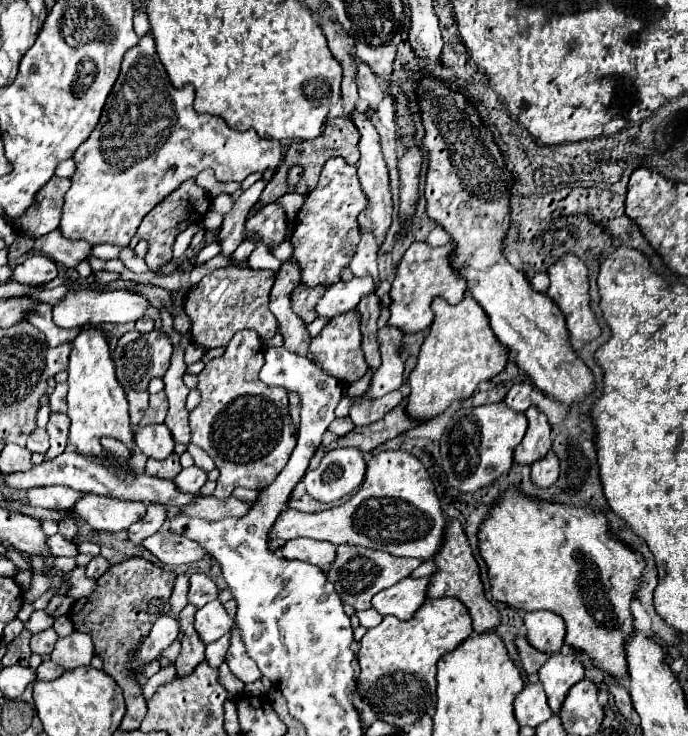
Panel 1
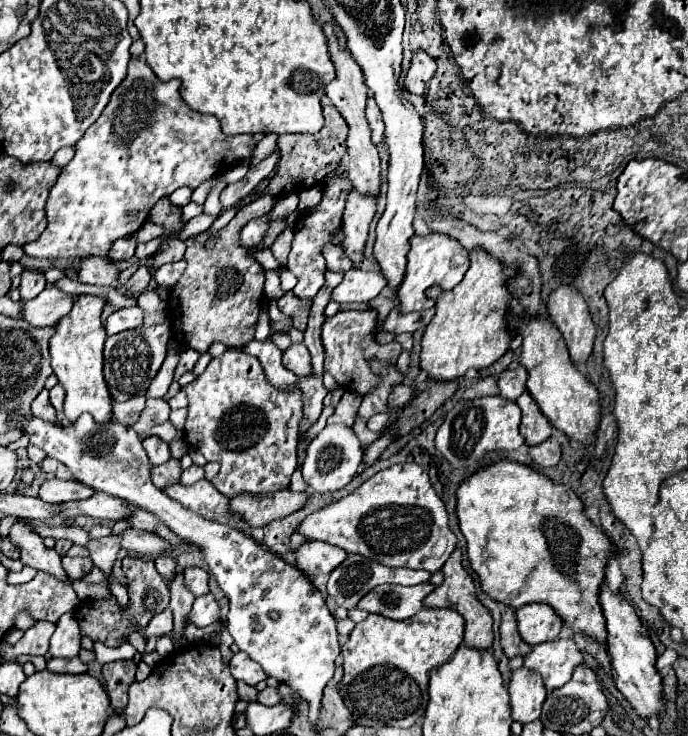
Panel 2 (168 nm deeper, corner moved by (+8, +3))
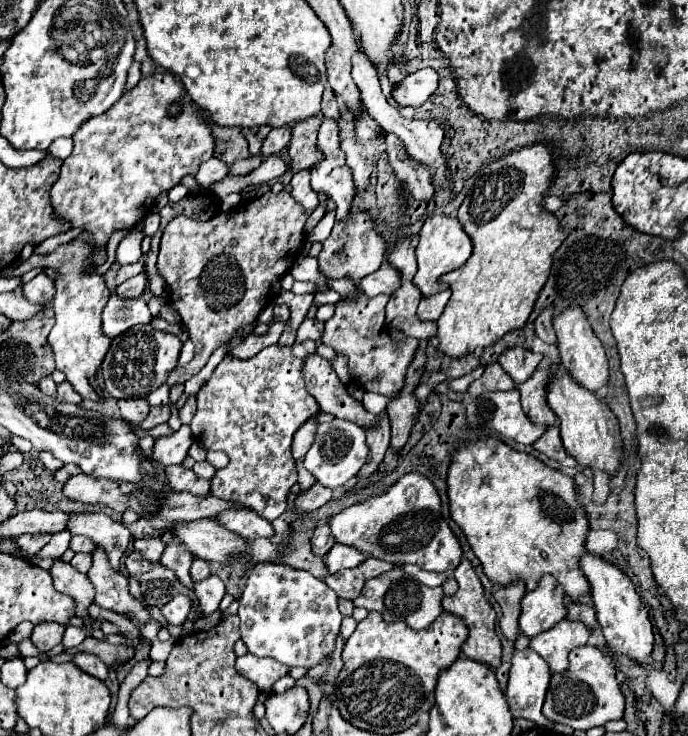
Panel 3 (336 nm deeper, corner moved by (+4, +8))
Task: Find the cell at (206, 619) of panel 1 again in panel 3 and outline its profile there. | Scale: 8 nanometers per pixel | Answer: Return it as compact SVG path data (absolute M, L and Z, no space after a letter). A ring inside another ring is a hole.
M210 576L208 580L202 580L194 586L194 592L200 600L200 608L202 608L202 614L204 616L210 616L218 610L220 606L220 600L224 598L226 590L224 590L224 584L218 576Z

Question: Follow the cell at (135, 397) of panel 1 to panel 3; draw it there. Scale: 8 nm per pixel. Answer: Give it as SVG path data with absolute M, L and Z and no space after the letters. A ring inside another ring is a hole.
M134 398L134 400L118 400L118 408L120 408L120 416L124 420L138 426L148 416L150 404L146 398Z

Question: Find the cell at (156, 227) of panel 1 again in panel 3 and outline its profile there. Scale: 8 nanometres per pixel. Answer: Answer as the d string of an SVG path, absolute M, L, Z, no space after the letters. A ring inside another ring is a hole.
M142 272L142 274L126 280L124 284L120 284L120 286L116 288L116 294L118 294L120 298L140 298L142 292L144 292L144 288L146 288L146 282L148 282L148 280L146 280L146 274Z

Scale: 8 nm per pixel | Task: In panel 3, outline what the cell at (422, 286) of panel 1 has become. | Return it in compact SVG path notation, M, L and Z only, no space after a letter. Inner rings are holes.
M428 216L420 234L418 234L418 246L416 246L416 260L418 260L418 272L414 276L416 288L422 292L422 296L432 296L440 292L438 278L464 266L466 260L472 254L472 240L462 230L462 224L456 218L448 216Z

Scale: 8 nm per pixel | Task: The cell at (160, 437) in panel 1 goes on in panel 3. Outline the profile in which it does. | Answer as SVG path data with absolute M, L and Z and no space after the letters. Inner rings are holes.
M182 426L172 436L160 436L160 438L156 438L156 444L152 448L150 460L158 462L162 466L182 464L182 460L186 458L188 448L192 446L192 442L194 442L194 436L190 432L190 426Z

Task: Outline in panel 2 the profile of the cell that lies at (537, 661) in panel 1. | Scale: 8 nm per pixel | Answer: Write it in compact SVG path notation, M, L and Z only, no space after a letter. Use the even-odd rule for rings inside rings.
M506 607L504 615L502 615L502 623L500 623L500 639L502 639L502 649L508 657L516 657L522 655L526 657L530 653L530 645L522 641L518 629L516 629L516 617L514 617L514 609Z

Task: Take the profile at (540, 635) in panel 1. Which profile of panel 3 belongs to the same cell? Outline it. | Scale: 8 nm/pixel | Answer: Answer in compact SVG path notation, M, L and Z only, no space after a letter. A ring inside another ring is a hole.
M542 576L536 590L526 592L522 598L522 614L520 614L520 630L528 638L538 636L544 630L556 626L562 618L566 618L564 590L552 576Z

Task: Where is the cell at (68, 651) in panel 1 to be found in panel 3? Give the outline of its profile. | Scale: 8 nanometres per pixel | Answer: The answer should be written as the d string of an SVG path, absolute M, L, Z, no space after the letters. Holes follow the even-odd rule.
M66 626L62 646L64 646L66 650L76 648L76 646L78 646L78 644L80 644L84 638L86 638L86 634L84 634L84 630L82 630L82 628L76 628L76 626Z

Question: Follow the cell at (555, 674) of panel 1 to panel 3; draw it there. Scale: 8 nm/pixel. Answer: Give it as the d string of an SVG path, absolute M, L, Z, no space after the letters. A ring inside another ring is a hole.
M560 620L554 628L530 638L530 648L538 652L550 666L550 672L564 672L568 668L568 654L588 642L588 628L582 622Z

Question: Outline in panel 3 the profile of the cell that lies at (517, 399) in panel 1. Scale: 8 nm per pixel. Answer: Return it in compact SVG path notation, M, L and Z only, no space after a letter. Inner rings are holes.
M510 348L510 350L506 350L498 358L500 366L504 368L504 372L516 384L526 382L534 374L534 370L536 370L536 366L538 366L540 360L542 360L542 354L534 354L534 352L524 350L524 348Z

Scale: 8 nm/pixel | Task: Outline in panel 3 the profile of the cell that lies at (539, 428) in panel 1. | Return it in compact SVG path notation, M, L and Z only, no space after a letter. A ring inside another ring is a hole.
M548 368L536 370L532 378L528 378L524 384L518 386L522 394L522 408L530 422L534 424L554 424L556 416L546 404L546 382L548 382Z

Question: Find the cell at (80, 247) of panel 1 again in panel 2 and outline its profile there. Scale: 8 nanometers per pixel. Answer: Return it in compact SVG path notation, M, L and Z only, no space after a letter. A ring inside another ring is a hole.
M88 257L88 259L82 259L82 267L78 271L78 281L116 289L120 285L118 283L120 273L122 273L122 269L114 261L102 259L102 257Z

